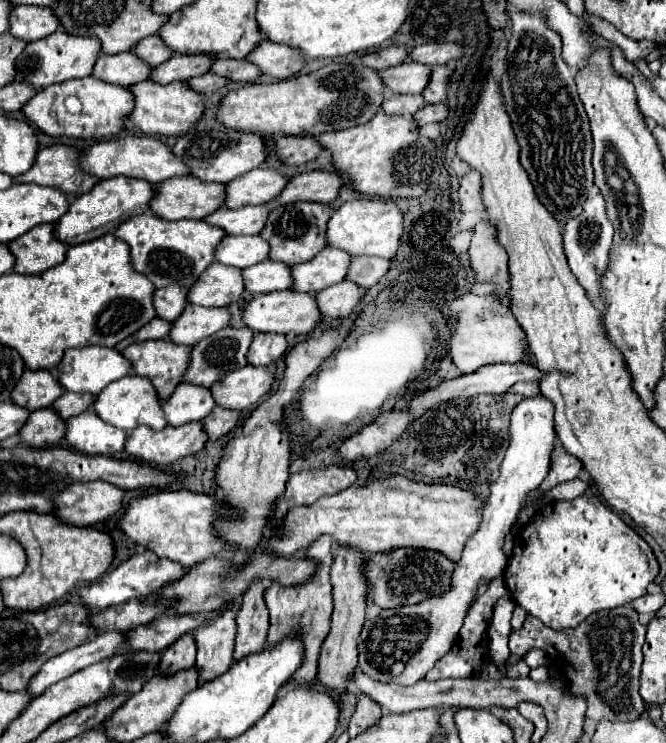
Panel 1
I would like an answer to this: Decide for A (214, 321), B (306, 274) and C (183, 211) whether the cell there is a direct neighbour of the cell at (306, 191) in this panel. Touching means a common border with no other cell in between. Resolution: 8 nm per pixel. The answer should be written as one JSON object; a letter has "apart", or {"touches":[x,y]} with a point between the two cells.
{"A":"apart","B":"apart","C":"apart"}

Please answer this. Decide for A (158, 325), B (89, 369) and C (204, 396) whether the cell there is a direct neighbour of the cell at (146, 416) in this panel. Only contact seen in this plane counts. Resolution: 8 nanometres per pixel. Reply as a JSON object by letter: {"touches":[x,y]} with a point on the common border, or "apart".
{"A":"apart","B":{"touches":[113,381]},"C":{"touches":[164,413]}}

